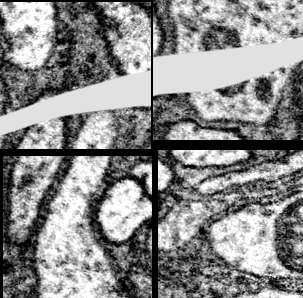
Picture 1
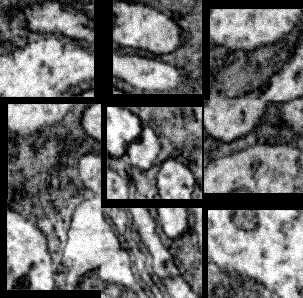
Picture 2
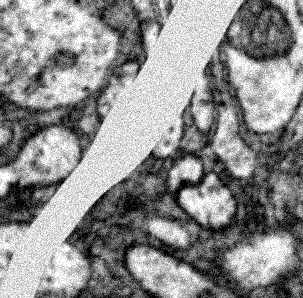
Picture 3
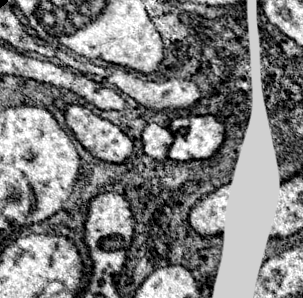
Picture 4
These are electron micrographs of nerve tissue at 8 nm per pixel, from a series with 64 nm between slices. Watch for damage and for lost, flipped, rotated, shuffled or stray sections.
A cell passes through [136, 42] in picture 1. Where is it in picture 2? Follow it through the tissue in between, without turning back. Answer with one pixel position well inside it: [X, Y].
[229, 113]

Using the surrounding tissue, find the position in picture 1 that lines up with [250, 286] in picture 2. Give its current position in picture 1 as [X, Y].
[298, 86]

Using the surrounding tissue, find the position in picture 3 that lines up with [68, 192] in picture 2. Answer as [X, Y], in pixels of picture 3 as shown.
[275, 149]

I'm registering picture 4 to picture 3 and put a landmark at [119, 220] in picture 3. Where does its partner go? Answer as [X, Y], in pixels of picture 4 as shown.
[156, 220]

